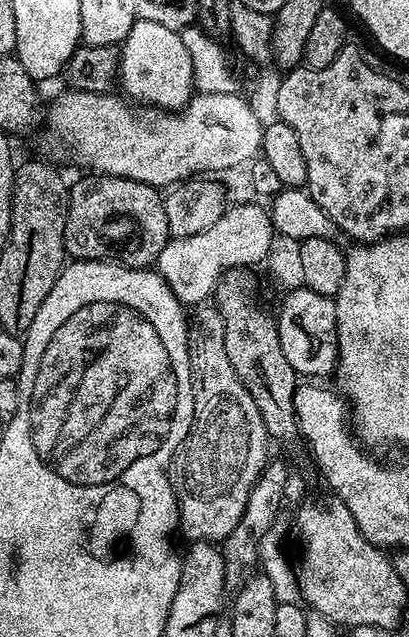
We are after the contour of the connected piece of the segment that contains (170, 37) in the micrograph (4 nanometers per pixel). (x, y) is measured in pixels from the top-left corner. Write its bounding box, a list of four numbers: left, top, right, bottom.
[118,20,196,110]

